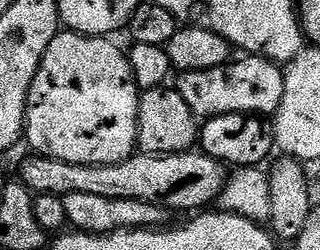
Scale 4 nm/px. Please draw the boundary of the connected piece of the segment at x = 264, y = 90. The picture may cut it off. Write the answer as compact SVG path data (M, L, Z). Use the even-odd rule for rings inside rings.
M243 55L240 58L240 61L232 59L226 65L213 67L209 71L178 74L177 88L181 99L189 103L189 111L193 111L196 118L250 113L267 119L281 107L282 95L285 93L284 70L276 62L266 61L263 57Z

